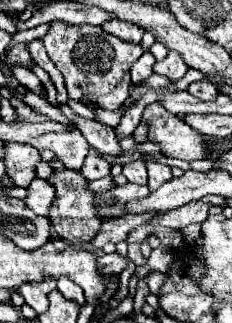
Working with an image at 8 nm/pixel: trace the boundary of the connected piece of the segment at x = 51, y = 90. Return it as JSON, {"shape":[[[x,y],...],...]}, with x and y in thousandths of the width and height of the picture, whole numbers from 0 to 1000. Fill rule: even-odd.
{"shape":[[[151,204],[134,214],[134,220],[172,245],[172,251],[194,266],[207,291],[203,313],[211,313],[211,319],[224,325],[246,325],[246,282],[203,223],[194,223],[194,217],[185,217],[168,204]]]}

